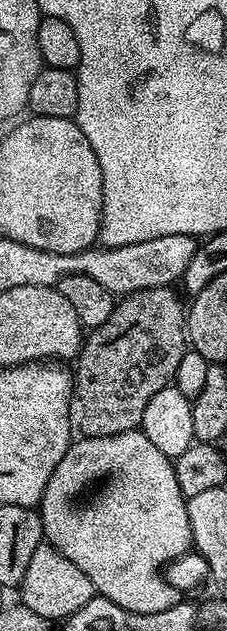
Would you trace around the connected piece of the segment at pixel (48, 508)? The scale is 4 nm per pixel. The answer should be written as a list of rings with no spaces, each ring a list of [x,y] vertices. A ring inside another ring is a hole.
[[[140,429],[116,433],[112,437],[82,437],[71,442],[64,457],[60,457],[60,465],[56,465],[52,477],[48,477],[40,504],[42,534],[49,546],[64,553],[64,557],[92,581],[101,598],[132,613],[160,613],[180,599],[179,592],[166,581],[163,570],[191,550],[186,504],[187,498],[180,493],[172,460],[160,453]]]

